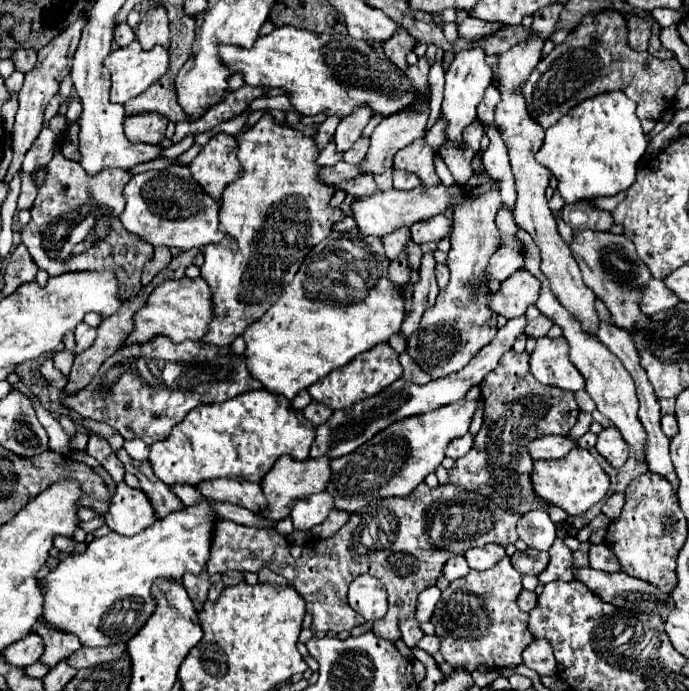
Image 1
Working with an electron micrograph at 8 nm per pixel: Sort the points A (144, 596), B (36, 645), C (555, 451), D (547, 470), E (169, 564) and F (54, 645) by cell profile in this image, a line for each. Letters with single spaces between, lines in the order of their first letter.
A E
B
C
D
F

